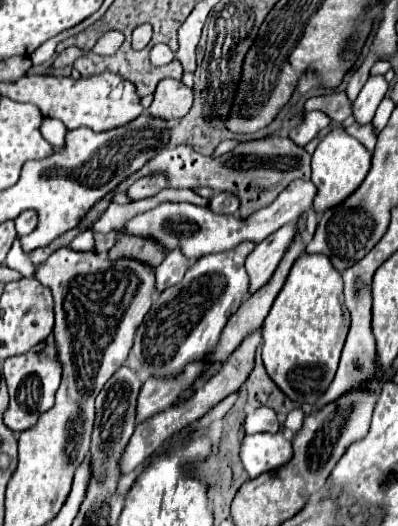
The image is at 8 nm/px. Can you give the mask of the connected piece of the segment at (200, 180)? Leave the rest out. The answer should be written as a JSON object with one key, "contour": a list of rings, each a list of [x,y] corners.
{"contour":[[[274,137],[274,139],[260,139],[260,141],[250,141],[250,143],[242,143],[236,149],[220,155],[220,157],[204,157],[200,153],[196,153],[190,145],[178,145],[178,147],[166,147],[162,149],[156,157],[152,157],[140,171],[132,173],[130,177],[126,177],[116,189],[112,189],[110,193],[106,193],[102,199],[98,199],[94,203],[94,207],[86,213],[86,217],[70,231],[62,233],[60,237],[56,237],[50,245],[46,247],[38,247],[34,251],[28,253],[30,261],[38,267],[42,265],[54,251],[58,251],[60,247],[66,247],[76,235],[80,235],[84,229],[88,229],[88,225],[98,219],[108,205],[112,203],[114,195],[120,191],[126,191],[136,179],[144,177],[144,175],[152,175],[152,173],[164,173],[166,181],[172,189],[196,189],[196,187],[210,187],[216,193],[220,191],[228,191],[234,193],[240,199],[240,217],[248,217],[252,213],[256,213],[260,207],[268,207],[268,203],[272,203],[276,199],[276,195],[280,195],[294,179],[310,179],[310,159],[312,155],[292,143],[290,137]]]}

